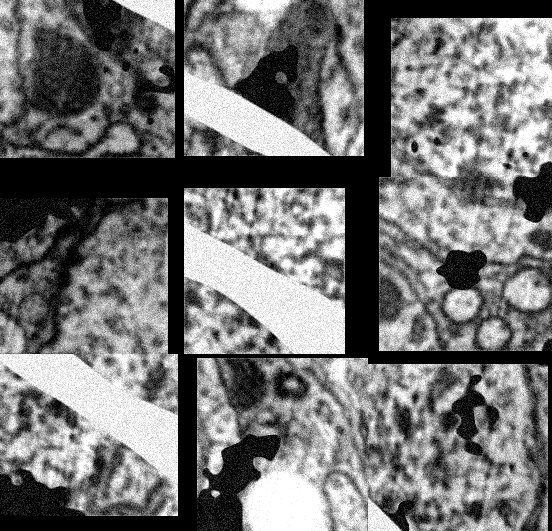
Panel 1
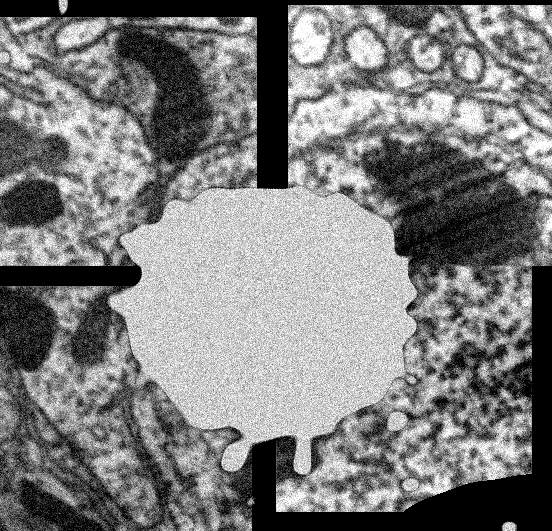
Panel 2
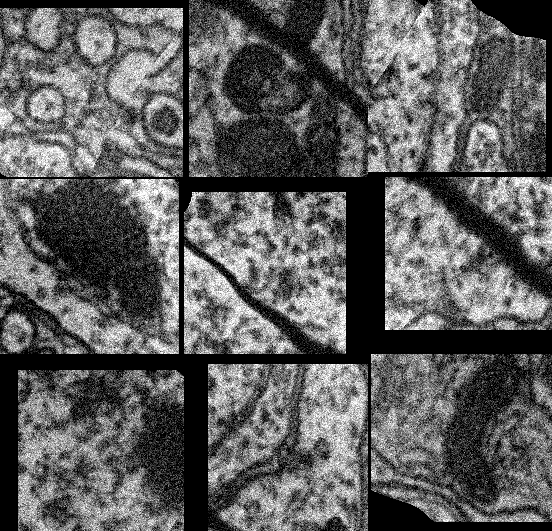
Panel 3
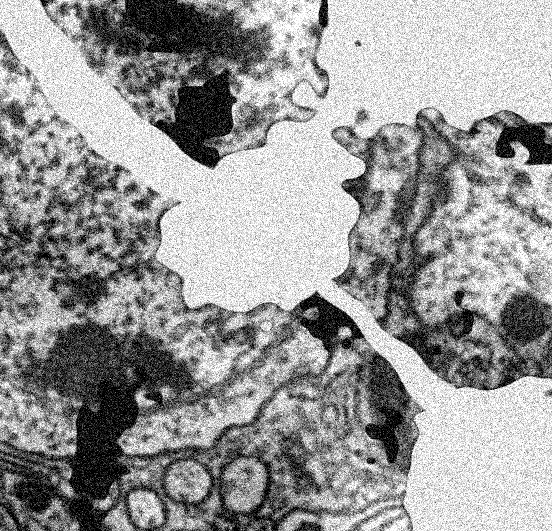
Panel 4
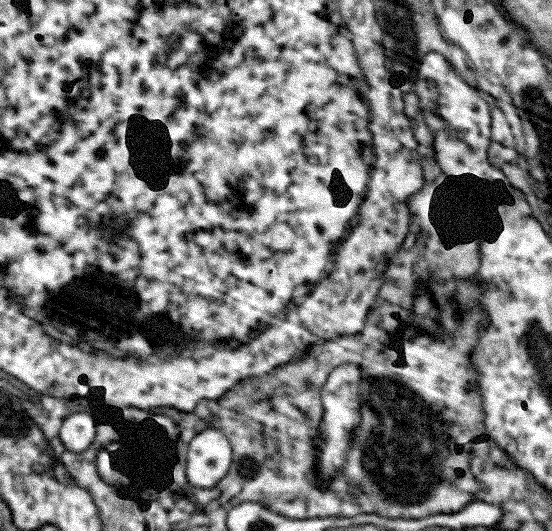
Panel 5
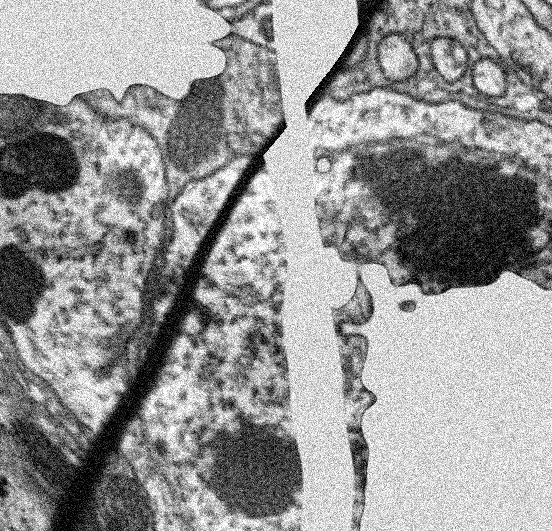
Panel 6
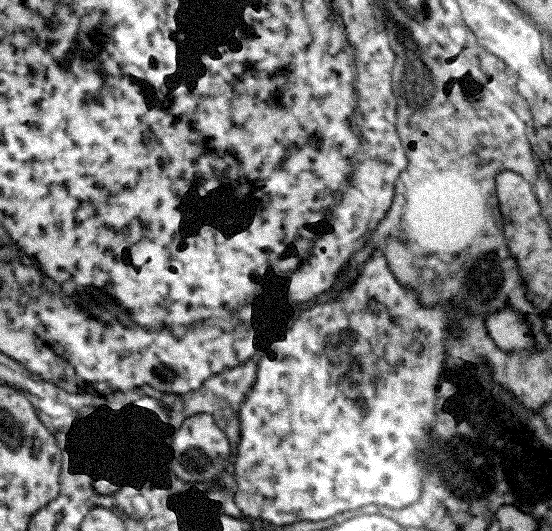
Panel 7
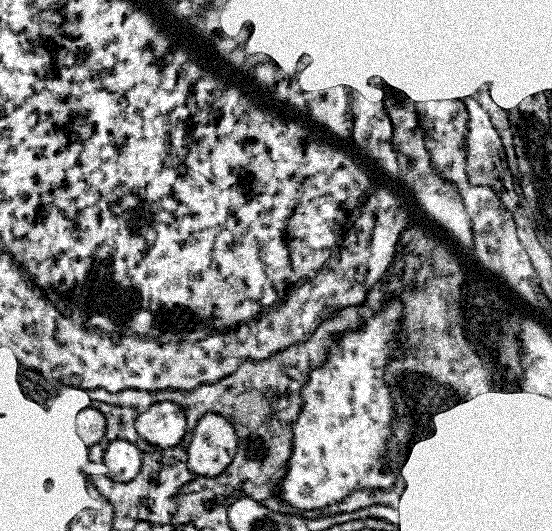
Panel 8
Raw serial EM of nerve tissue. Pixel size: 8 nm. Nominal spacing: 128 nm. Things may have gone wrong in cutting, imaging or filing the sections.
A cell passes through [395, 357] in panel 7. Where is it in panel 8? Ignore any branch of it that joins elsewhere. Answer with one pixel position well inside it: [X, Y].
[340, 437]

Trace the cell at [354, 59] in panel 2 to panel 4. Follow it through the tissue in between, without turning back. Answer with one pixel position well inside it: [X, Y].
[186, 480]

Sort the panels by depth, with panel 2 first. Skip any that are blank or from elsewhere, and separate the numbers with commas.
2, 6, 3, 4, 5, 8, 1, 7

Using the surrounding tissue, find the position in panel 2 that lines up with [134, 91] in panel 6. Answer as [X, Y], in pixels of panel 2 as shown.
[106, 88]

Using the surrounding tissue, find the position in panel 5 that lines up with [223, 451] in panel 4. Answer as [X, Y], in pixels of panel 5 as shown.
[201, 423]

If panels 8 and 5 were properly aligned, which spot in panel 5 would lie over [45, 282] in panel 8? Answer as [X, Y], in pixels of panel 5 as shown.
[37, 292]

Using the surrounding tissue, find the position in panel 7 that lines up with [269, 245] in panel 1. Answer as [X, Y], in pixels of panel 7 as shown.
[103, 47]

